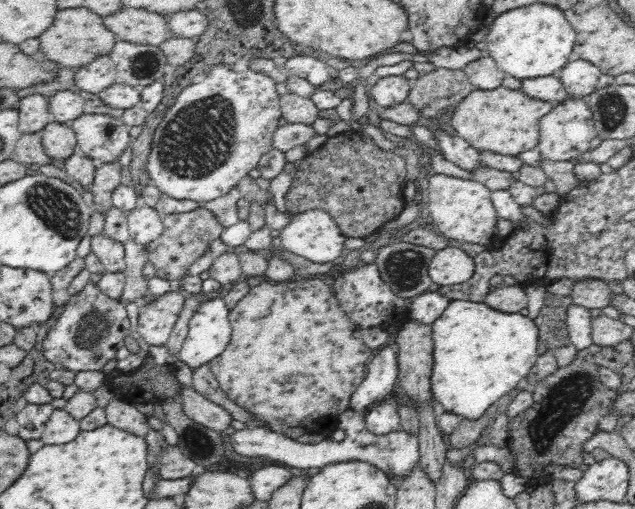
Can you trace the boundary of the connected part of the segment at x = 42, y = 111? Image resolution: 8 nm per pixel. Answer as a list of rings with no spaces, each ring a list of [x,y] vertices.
[[[40,94],[21,98],[18,103],[18,123],[22,134],[41,132],[54,119],[50,114],[49,99]]]

